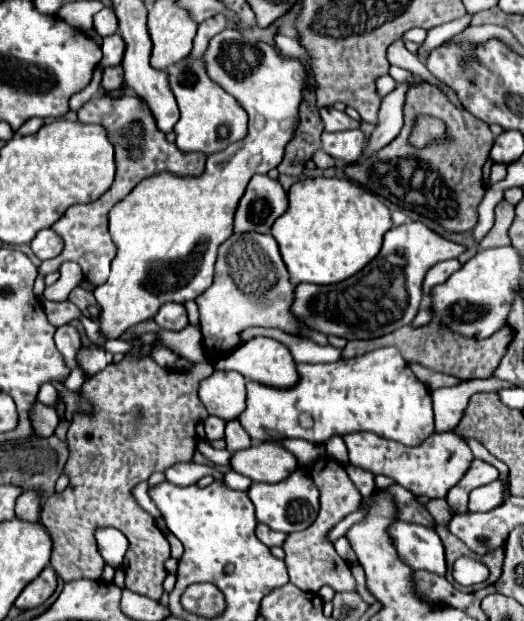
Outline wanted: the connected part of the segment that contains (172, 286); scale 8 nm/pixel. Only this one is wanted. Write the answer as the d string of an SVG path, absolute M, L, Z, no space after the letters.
M224 29L222 33L214 35L202 59L208 77L212 77L214 83L218 83L236 101L240 101L240 105L248 113L248 137L208 157L204 175L176 177L170 173L158 173L138 183L126 199L114 205L108 219L110 235L118 253L112 261L108 281L94 289L94 297L100 305L98 325L100 333L106 339L118 339L128 327L152 319L164 303L184 303L188 299L196 299L200 291L212 285L218 247L232 235L232 217L250 177L256 173L268 173L282 161L284 145L288 139L292 139L292 133L296 129L298 105L302 101L302 87L306 81L306 71L298 59L282 59L272 45L250 41L236 29Z

